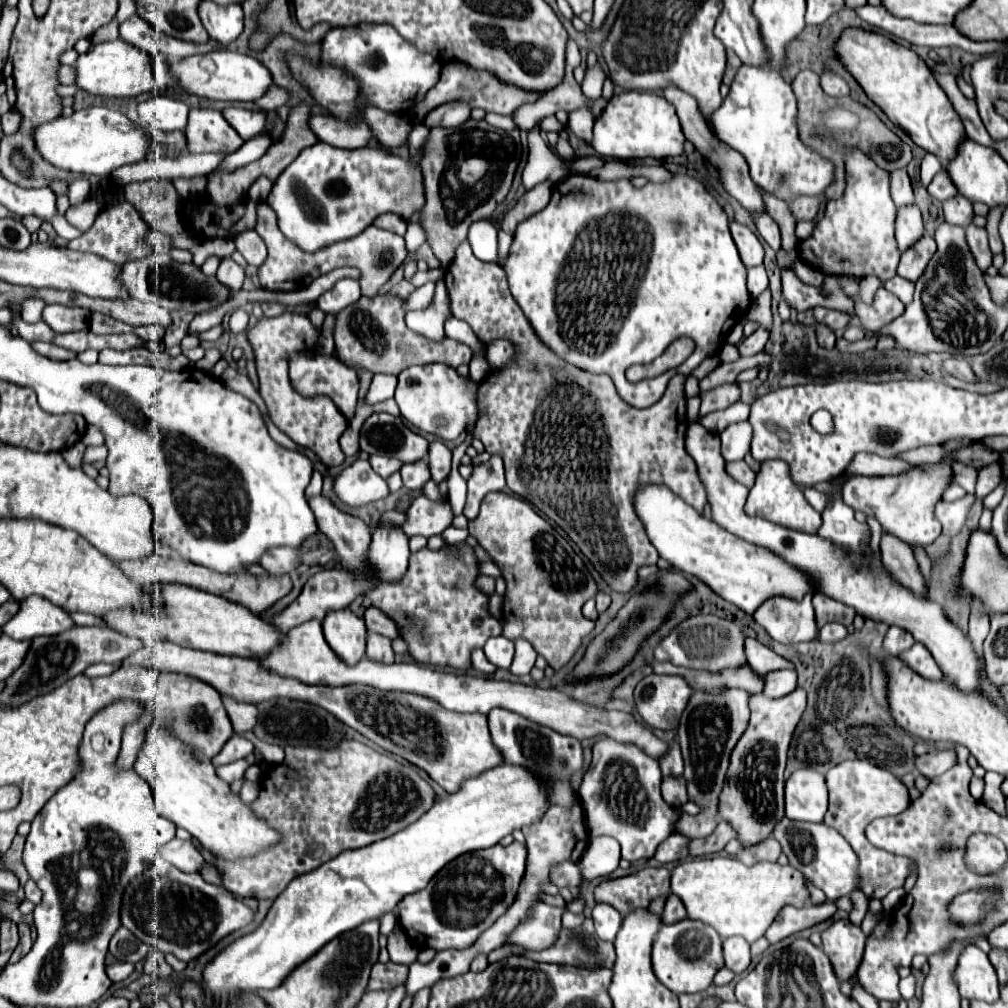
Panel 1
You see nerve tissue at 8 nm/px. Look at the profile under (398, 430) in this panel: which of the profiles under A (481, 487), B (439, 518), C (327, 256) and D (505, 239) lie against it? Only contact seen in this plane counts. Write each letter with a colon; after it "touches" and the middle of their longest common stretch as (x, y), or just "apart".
A: apart
B: apart
C: apart
D: apart

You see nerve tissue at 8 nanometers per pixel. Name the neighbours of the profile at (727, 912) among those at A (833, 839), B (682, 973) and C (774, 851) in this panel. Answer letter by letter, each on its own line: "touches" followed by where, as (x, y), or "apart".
A: touches (798, 870)
B: touches (706, 924)
C: touches (755, 862)

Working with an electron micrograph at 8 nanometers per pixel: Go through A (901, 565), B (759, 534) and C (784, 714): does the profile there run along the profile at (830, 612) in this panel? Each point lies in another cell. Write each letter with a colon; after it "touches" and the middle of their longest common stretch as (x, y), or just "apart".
A: apart
B: touches (837, 600)
C: apart

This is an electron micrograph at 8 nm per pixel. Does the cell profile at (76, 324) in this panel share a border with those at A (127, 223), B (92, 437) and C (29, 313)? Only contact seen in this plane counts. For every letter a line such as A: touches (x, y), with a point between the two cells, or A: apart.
A: apart
B: apart
C: touches (42, 311)

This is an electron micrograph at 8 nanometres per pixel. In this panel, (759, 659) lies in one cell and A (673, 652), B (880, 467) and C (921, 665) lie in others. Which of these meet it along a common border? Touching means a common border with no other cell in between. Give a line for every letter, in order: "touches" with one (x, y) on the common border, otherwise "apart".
A: touches (745, 652)
B: apart
C: apart

